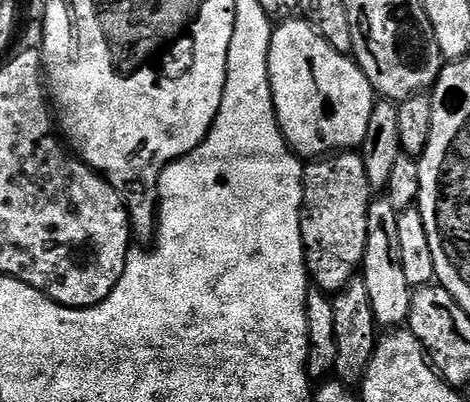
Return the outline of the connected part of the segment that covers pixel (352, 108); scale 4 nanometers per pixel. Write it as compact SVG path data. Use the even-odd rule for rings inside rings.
M289 18L273 27L268 77L276 125L297 156L323 158L341 150L359 149L364 143L377 93L355 59L334 50L307 20Z

